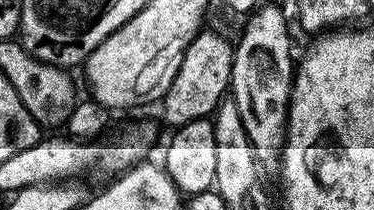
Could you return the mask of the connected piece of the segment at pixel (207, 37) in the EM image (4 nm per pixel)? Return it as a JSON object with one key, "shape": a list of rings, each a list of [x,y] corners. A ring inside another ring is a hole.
{"shape":[[[200,29],[190,37],[183,51],[181,67],[161,100],[163,119],[167,123],[172,123],[172,128],[175,129],[183,127],[189,121],[214,116],[231,86],[235,48],[232,40],[227,40],[221,32]]]}

